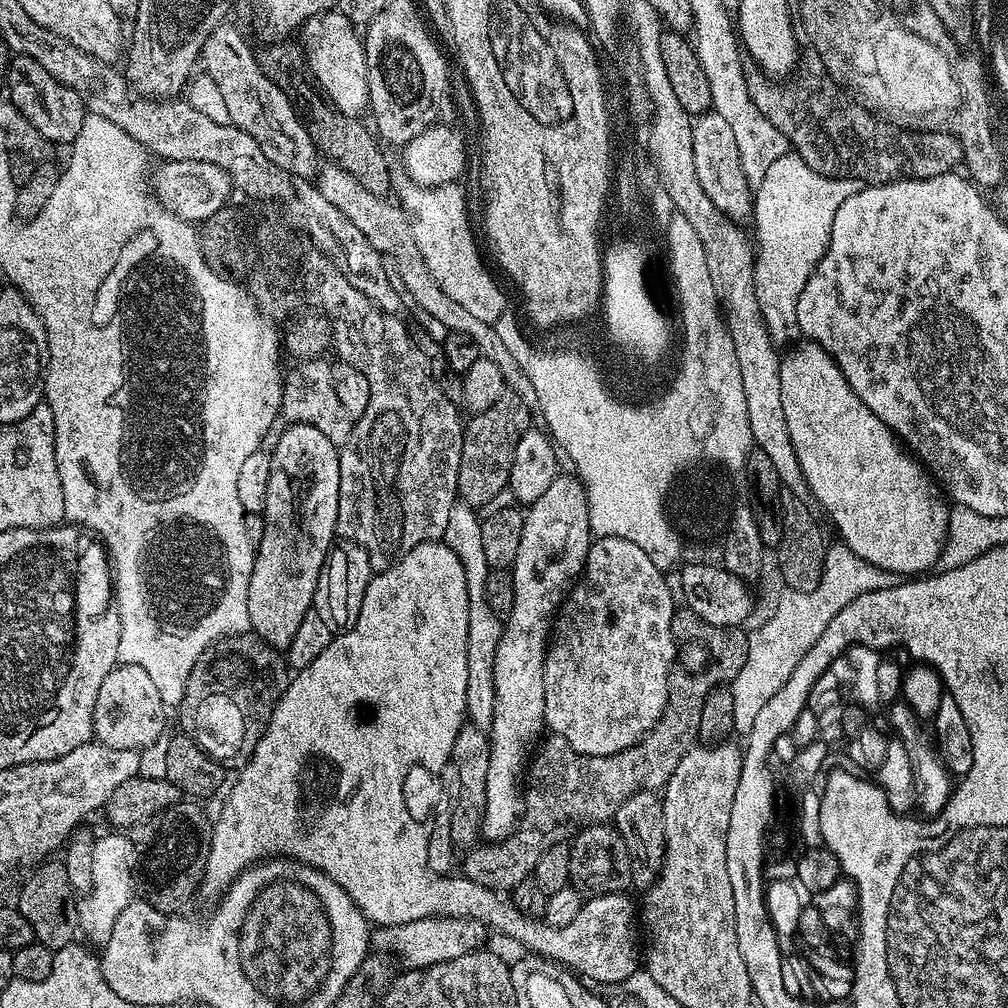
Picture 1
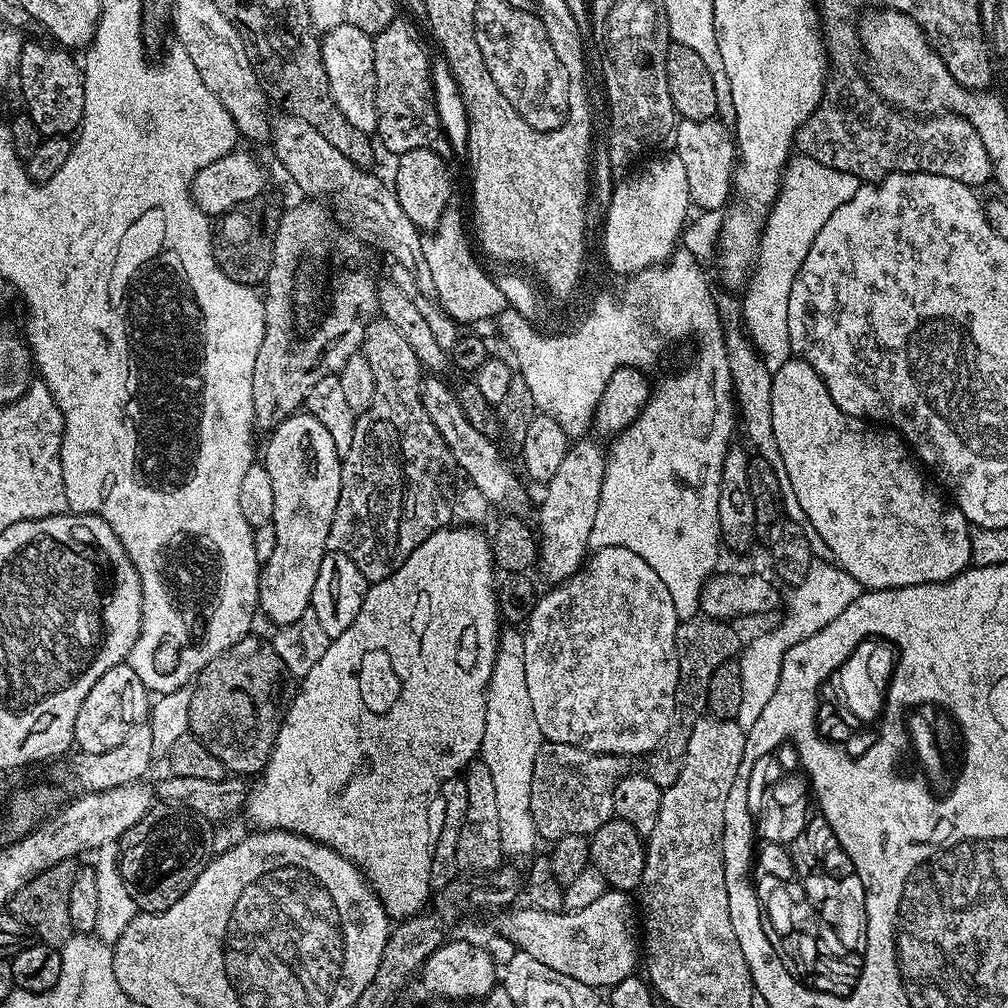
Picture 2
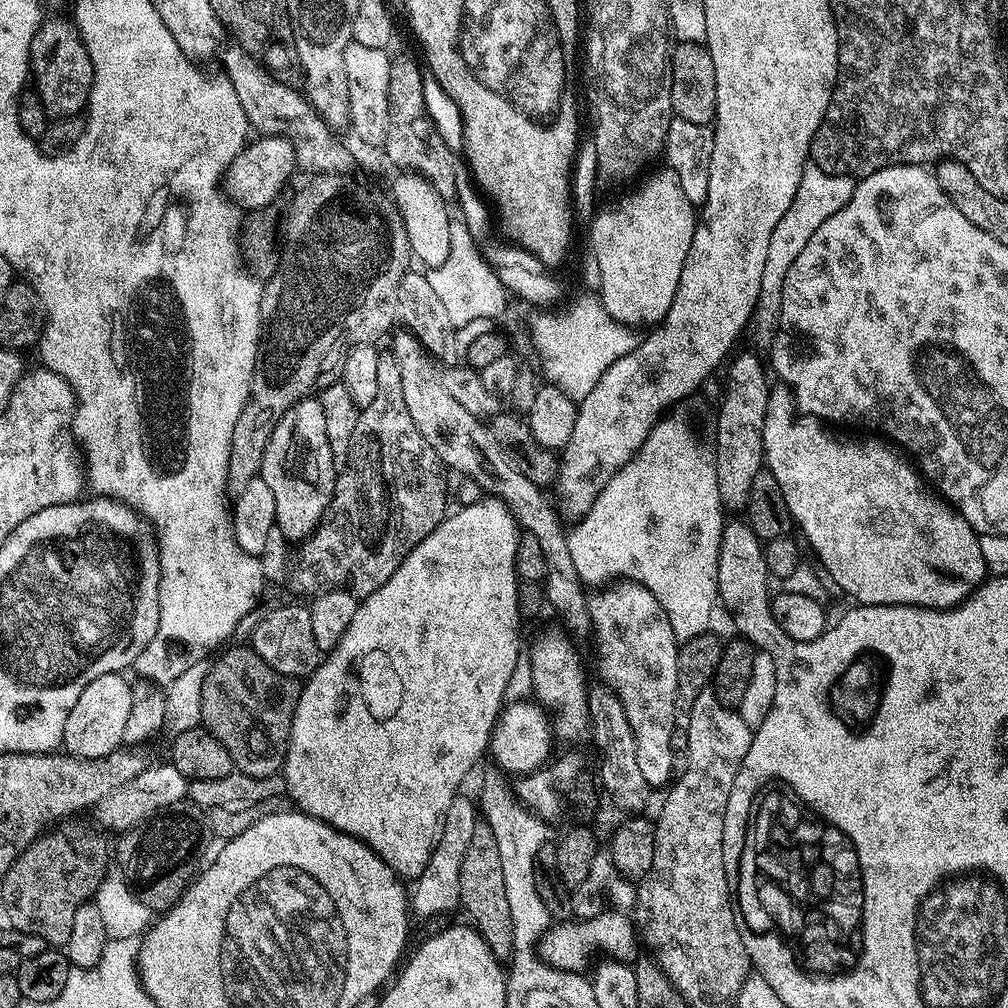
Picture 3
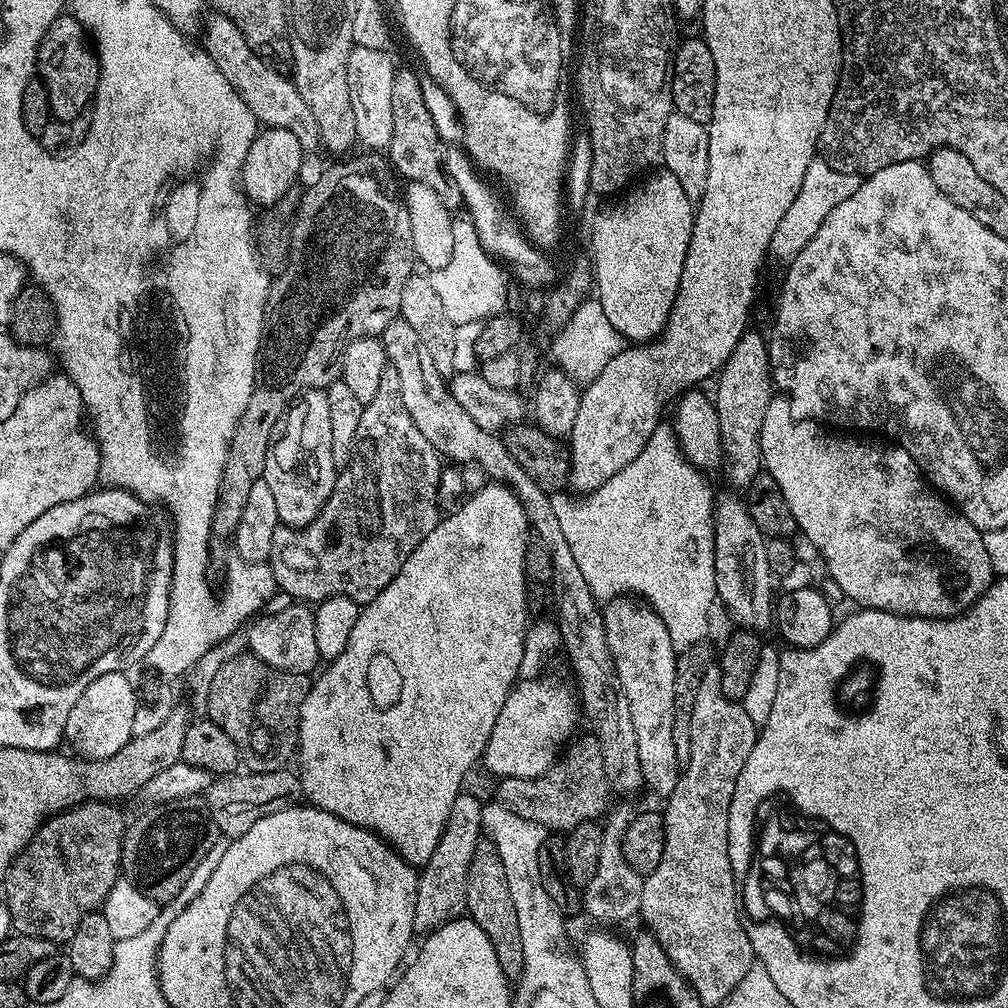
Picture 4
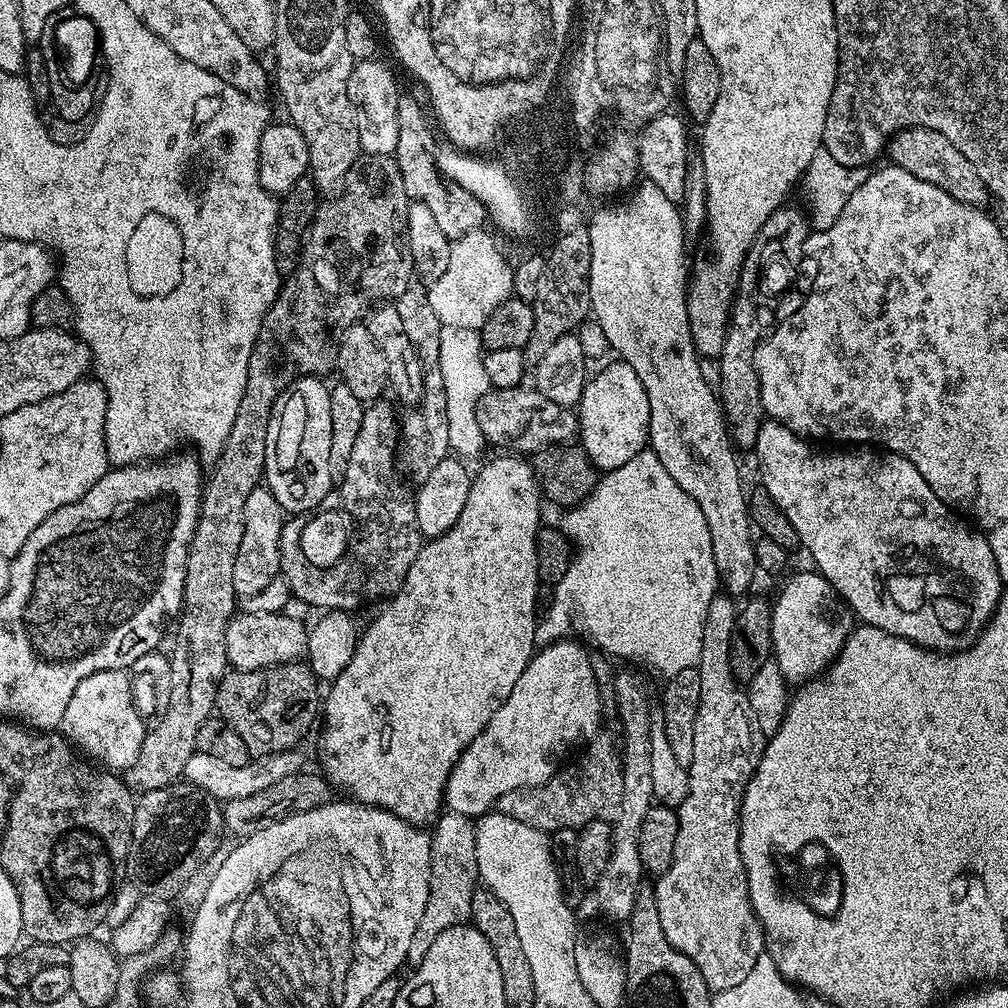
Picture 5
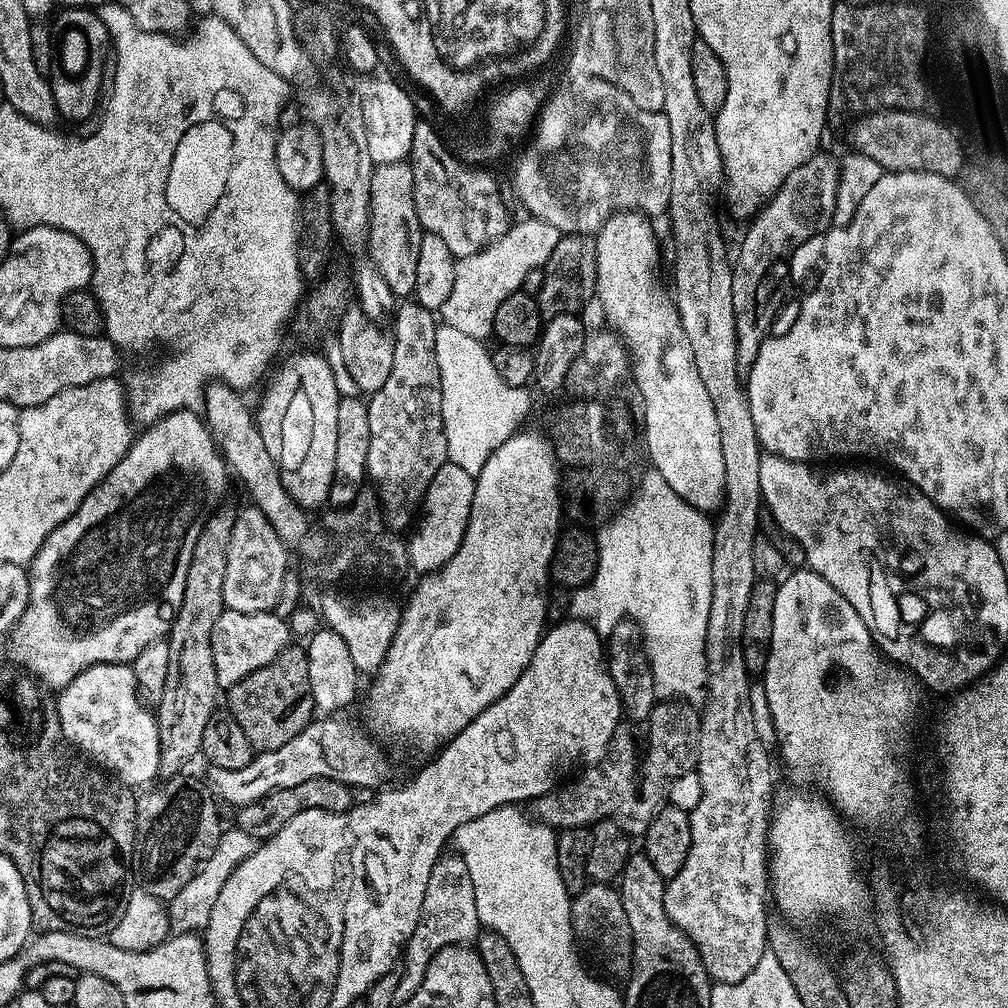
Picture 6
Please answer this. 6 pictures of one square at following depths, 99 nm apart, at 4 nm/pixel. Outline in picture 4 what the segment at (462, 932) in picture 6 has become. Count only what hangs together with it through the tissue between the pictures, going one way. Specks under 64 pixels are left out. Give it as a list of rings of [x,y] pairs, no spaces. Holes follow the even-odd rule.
[[[468,794],[454,798],[454,806],[450,806],[450,814],[442,830],[442,838],[438,838],[434,854],[430,854],[430,858],[423,864],[419,873],[413,933],[433,932],[446,926],[446,922],[459,920],[465,915],[466,874],[470,874],[470,858],[474,858],[474,850],[482,843],[483,822],[481,801],[476,801]]]

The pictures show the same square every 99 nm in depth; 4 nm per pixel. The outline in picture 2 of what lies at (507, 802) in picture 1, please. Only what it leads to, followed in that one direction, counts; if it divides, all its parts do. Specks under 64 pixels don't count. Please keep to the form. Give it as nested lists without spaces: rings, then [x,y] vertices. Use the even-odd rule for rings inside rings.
[[[580,438],[569,447],[566,458],[558,466],[554,478],[546,485],[548,493],[540,504],[538,527],[538,571],[555,586],[580,569],[589,555],[590,530],[594,530],[594,514],[598,514],[598,498],[602,494],[606,452],[589,438]]]

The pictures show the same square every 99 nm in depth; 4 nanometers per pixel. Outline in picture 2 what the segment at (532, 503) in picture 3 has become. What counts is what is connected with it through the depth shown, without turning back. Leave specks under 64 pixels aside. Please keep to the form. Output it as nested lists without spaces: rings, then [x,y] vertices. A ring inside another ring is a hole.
[[[436,374],[429,375],[423,381],[420,389],[420,397],[424,403],[426,414],[434,422],[438,434],[446,442],[450,454],[454,458],[457,469],[468,475],[467,483],[473,488],[482,490],[486,494],[489,505],[505,508],[503,511],[508,514],[523,513],[523,508],[528,504],[528,492],[524,489],[525,481],[512,473],[512,468],[500,457],[500,452],[495,448],[493,437],[486,434],[478,434],[474,426],[470,426],[470,418],[462,414],[462,406],[458,406],[455,391],[443,384],[441,377]],[[429,379],[429,380],[428,380]],[[524,483],[524,484],[523,484]]]

